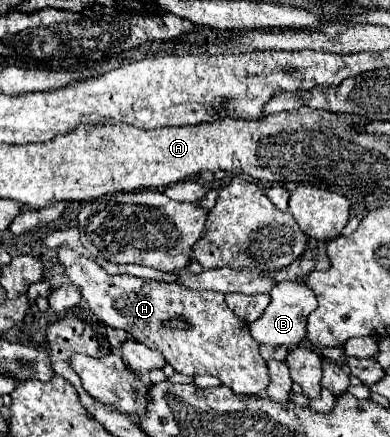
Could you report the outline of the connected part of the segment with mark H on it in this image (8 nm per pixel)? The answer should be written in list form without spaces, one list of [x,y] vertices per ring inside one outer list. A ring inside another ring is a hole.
[[[61,247],[59,249],[59,261],[65,265],[65,271],[71,279],[73,285],[81,289],[81,295],[89,309],[99,317],[109,327],[115,329],[125,329],[129,331],[139,343],[157,349],[163,353],[165,361],[183,375],[213,375],[219,377],[223,385],[231,387],[237,395],[261,395],[265,387],[269,385],[269,375],[267,375],[267,363],[259,355],[259,343],[249,335],[249,327],[245,321],[241,321],[223,301],[223,295],[219,291],[189,291],[183,289],[177,283],[163,283],[163,281],[151,281],[151,279],[141,279],[133,275],[107,275],[95,261]],[[169,317],[185,317],[191,323],[191,329],[181,331],[181,329],[165,329],[161,323],[167,321]]]

